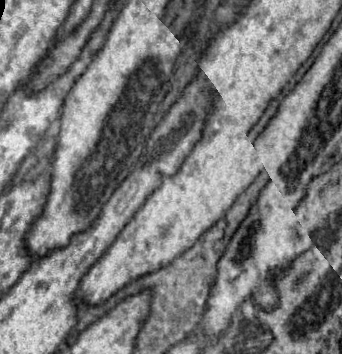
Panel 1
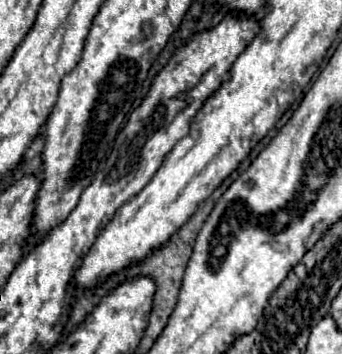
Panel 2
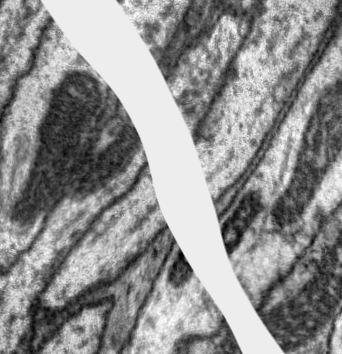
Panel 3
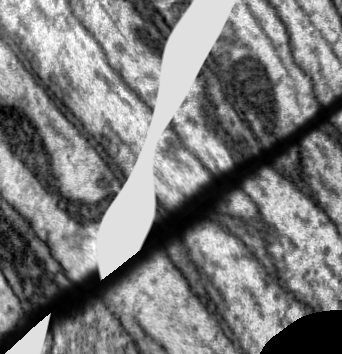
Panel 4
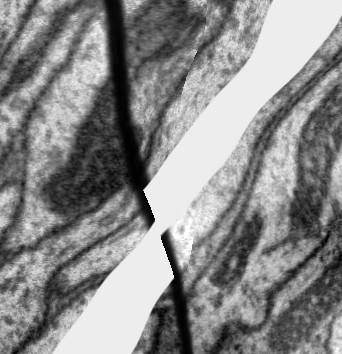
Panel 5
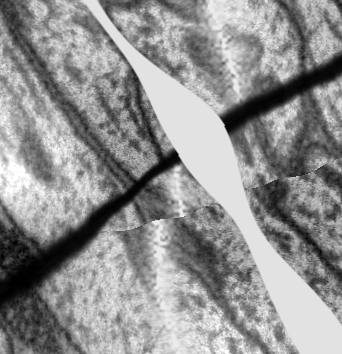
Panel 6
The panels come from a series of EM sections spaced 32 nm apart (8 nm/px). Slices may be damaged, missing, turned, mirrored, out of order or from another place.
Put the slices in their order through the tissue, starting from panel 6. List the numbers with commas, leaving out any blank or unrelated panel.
6, 4, 2, 3, 5, 1

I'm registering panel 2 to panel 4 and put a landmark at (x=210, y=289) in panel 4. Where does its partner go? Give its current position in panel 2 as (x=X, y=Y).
(x=143, y=330)

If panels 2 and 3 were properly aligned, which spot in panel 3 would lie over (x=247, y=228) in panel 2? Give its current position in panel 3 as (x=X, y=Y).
(x=259, y=217)

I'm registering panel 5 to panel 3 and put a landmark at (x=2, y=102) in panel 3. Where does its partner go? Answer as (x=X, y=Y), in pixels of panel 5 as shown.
(x=32, y=102)

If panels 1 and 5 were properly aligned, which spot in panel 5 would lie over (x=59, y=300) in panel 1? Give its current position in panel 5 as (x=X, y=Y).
(x=29, y=297)

